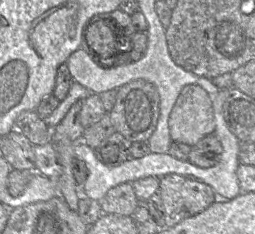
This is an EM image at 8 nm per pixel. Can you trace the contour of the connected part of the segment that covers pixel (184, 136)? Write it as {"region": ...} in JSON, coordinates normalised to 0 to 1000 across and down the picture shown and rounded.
{"region":[[[769,363],[718,376],[667,483],[659,543],[675,603],[741,624],[839,568],[835,457],[796,376]]]}

